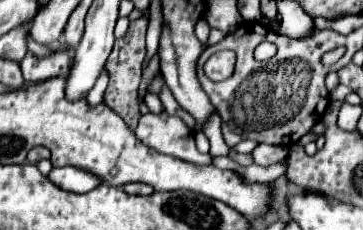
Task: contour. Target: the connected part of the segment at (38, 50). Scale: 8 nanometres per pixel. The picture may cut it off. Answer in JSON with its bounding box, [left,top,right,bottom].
[27,34,61,57]

